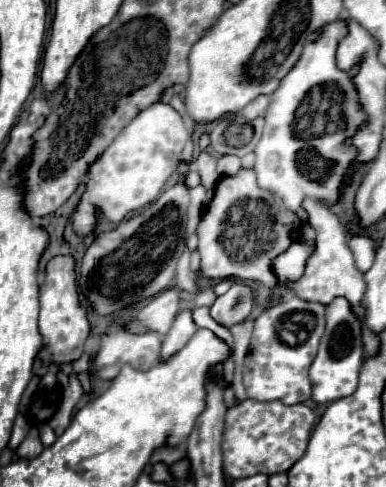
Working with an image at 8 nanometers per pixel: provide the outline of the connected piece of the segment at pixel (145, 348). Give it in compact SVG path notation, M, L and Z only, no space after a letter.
M115 326L101 338L101 348L95 356L93 368L103 380L113 380L123 364L139 366L139 370L151 368L159 358L161 342L163 336L157 336L157 332L129 334L121 330L121 326Z

